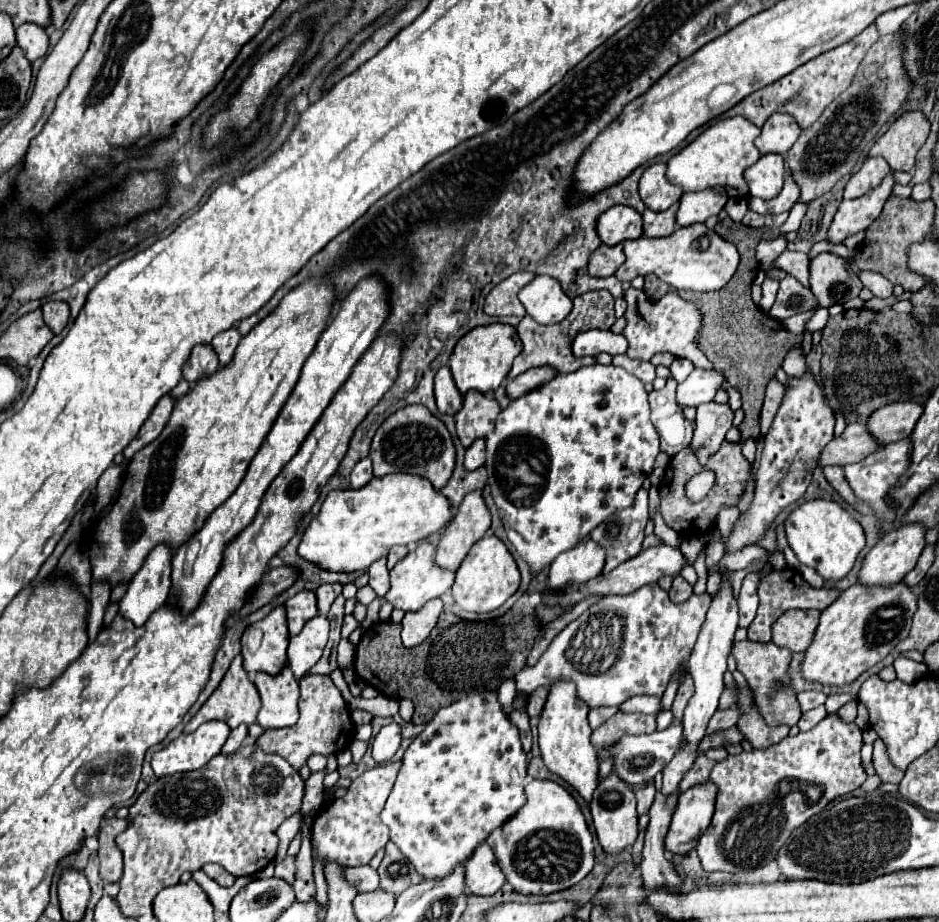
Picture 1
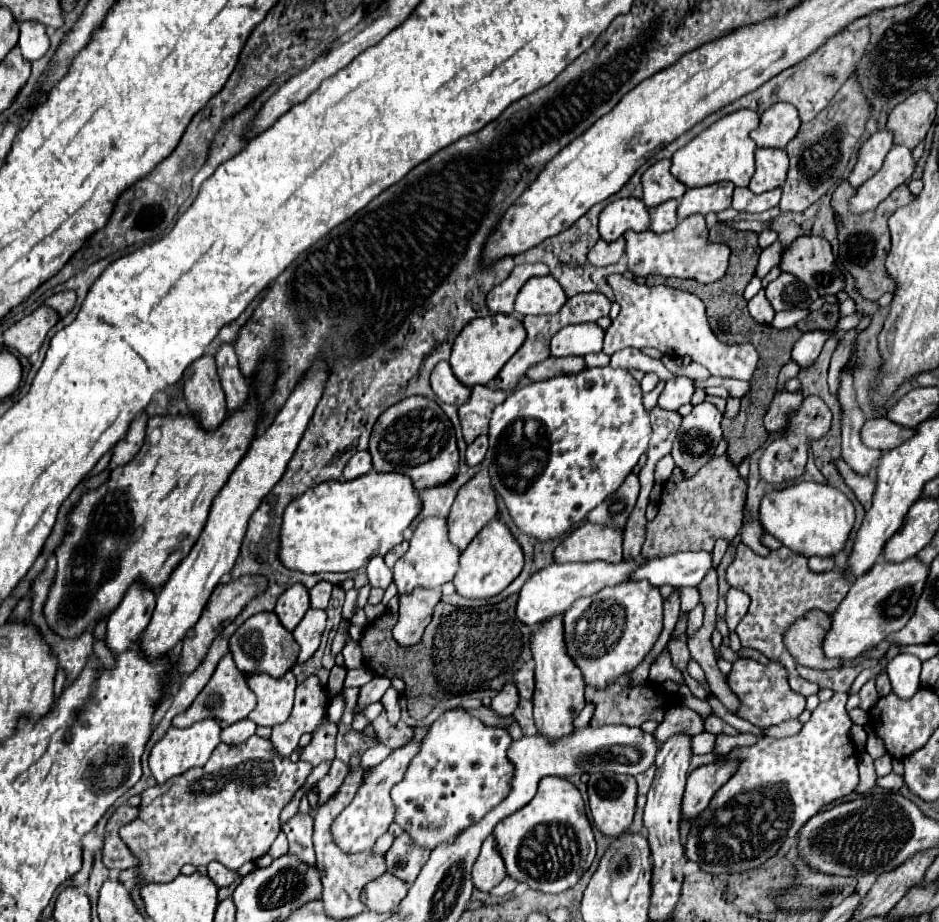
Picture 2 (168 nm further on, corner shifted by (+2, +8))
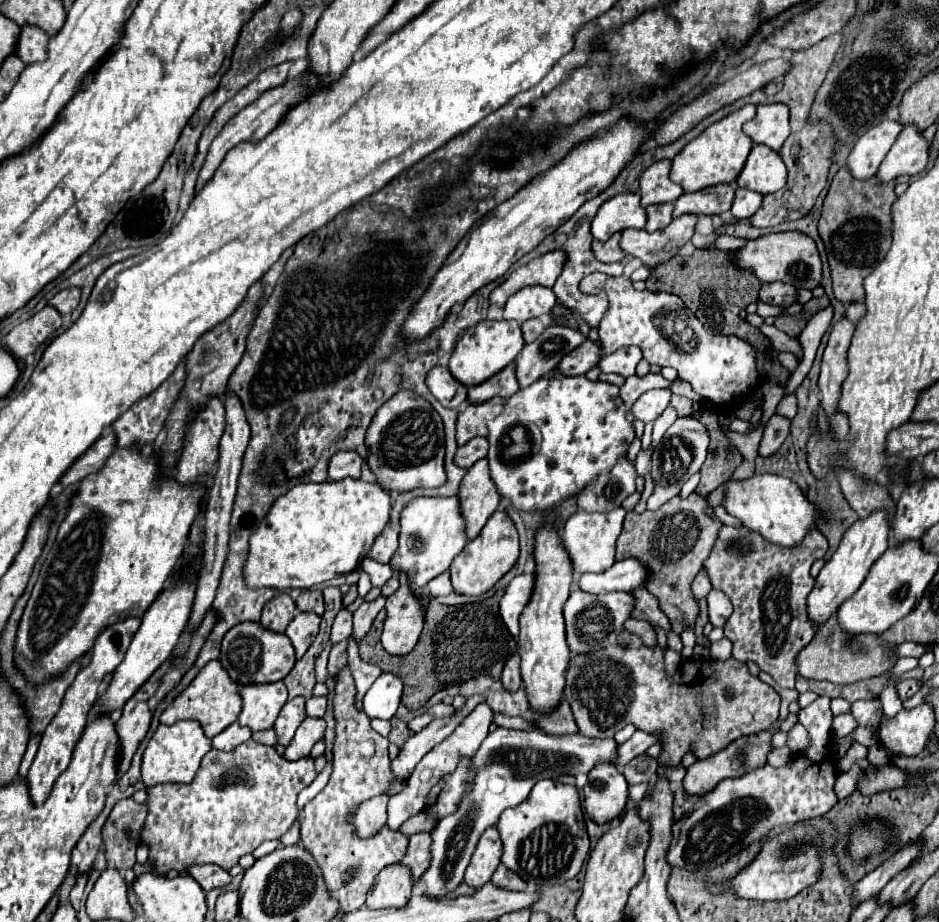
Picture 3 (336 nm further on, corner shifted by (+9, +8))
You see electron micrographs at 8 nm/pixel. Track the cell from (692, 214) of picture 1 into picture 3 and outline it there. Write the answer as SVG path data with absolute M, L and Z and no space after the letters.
M721 183L707 187L703 191L695 193L683 193L675 201L675 211L673 217L685 215L685 213L695 213L695 215L721 215L731 209L733 197L735 197L737 185L735 183Z

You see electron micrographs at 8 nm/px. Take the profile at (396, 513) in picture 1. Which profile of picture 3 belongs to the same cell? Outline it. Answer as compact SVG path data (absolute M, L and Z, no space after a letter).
M341 479L325 483L301 483L291 487L285 495L277 497L271 511L255 529L249 541L249 555L245 561L245 583L251 589L309 589L337 575L351 573L359 561L369 553L375 537L387 527L391 511L391 497L379 483L361 479Z

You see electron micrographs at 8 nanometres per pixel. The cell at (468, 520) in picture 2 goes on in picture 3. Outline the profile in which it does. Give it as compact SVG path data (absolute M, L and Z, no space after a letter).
M479 459L467 471L459 487L459 501L463 517L467 517L467 535L475 539L501 501L501 495L489 475L487 459Z

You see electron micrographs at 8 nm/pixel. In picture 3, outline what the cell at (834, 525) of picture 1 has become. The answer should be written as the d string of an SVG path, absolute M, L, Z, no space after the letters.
M753 475L749 479L737 481L729 479L725 483L725 493L721 505L733 517L737 517L745 527L761 533L767 541L783 547L793 547L803 541L805 533L815 527L817 507L807 501L799 485L781 475Z

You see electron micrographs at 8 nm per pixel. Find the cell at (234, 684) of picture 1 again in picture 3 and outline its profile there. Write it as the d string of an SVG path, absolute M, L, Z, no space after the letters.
M209 661L191 681L183 693L175 697L175 701L161 713L161 723L163 725L173 725L175 721L181 719L195 719L201 727L203 733L213 739L217 733L227 729L233 721L237 721L241 709L241 697L239 697L239 685L233 683L227 675L227 671L221 667L219 661Z

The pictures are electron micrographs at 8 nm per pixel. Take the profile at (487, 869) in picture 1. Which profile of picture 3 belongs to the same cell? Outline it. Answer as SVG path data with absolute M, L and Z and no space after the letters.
M495 827L487 829L487 833L483 833L483 837L477 843L477 849L471 857L471 865L465 871L465 883L471 885L473 889L483 887L491 875L495 873L497 865L501 863L501 839L499 839L499 831Z

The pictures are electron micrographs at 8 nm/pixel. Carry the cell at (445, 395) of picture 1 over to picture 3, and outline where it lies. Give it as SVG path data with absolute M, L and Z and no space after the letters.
M433 367L427 375L427 387L443 407L459 407L467 401L467 387L463 387L447 367Z

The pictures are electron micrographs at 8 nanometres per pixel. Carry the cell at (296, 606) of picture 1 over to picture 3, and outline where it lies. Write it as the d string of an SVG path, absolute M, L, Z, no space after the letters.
M279 593L275 595L265 607L263 607L263 615L261 615L261 625L269 631L275 633L283 633L285 627L291 623L291 619L295 617L297 609L295 609L295 601L287 595L287 593Z

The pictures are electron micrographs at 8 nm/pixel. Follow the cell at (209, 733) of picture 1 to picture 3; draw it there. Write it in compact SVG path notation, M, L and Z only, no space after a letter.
M179 721L173 725L159 725L143 753L143 765L141 765L143 783L147 787L159 785L159 783L191 783L203 755L209 749L211 749L211 739L203 735L203 729L197 721Z

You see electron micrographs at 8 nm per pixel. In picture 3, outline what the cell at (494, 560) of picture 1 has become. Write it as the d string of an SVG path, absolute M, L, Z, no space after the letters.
M495 511L485 523L481 535L465 545L465 549L451 563L451 583L463 595L481 595L489 591L517 561L519 537L513 521L505 511Z

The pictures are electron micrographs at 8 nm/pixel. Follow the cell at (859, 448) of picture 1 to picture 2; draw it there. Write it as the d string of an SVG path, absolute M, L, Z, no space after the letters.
M878 417L878 419L868 419L864 423L860 439L870 449L890 451L890 449L902 445L912 433L914 433L914 429L906 429L906 427L900 427L892 421L888 421L886 417Z

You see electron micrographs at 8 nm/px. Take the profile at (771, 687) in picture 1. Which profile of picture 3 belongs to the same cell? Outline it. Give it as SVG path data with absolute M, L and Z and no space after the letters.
M627 629L619 633L619 641L609 649L599 649L599 653L577 655L571 653L569 669L565 673L565 689L563 695L571 703L579 733L585 737L607 739L613 733L621 731L625 725L635 725L639 731L657 733L661 743L661 755L657 757L659 765L679 765L685 753L693 753L697 759L705 759L731 741L753 735L769 729L779 717L779 695L759 677L753 677L745 663L737 659L715 661L715 659L689 659L681 663L673 677L667 675L663 663L663 649L659 645L647 647L643 639Z

